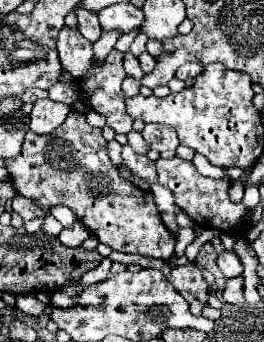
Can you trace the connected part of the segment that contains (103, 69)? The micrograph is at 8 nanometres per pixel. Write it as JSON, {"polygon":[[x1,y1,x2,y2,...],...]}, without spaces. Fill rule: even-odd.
{"polygon":[[112,50,102,66,92,66,92,70,78,82,90,108,106,116,106,126,110,126,116,134,128,134,132,130,132,118,124,106,124,92,120,88,126,78,122,66,122,52]]}

